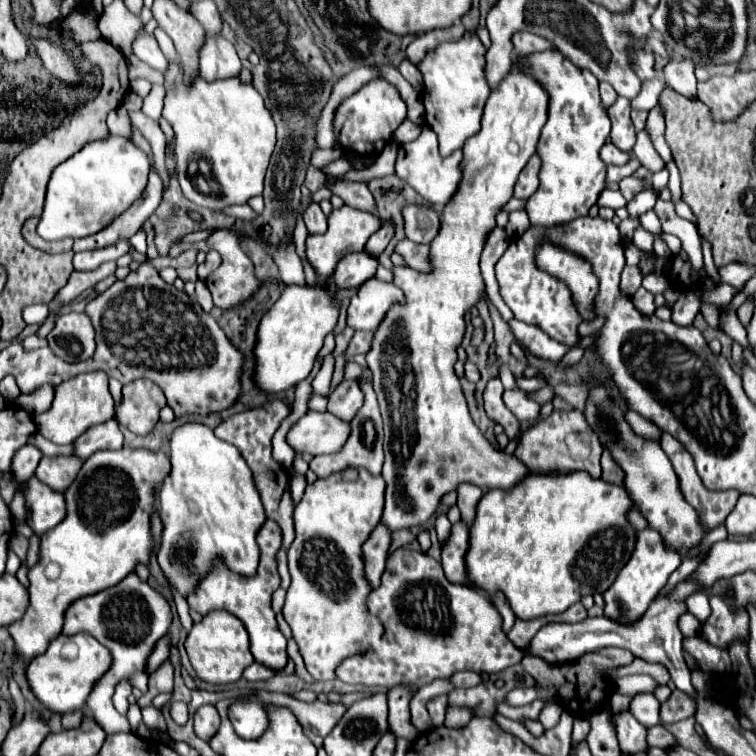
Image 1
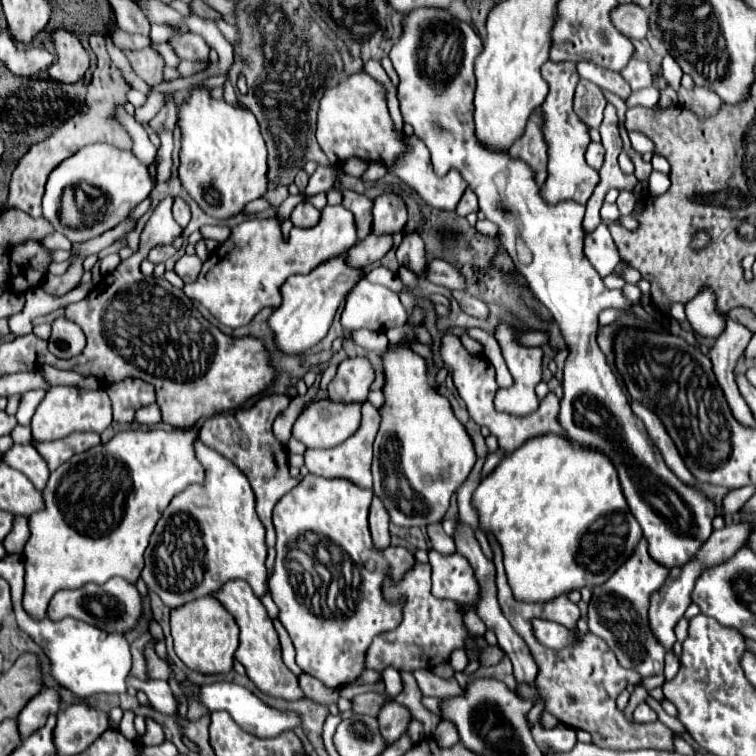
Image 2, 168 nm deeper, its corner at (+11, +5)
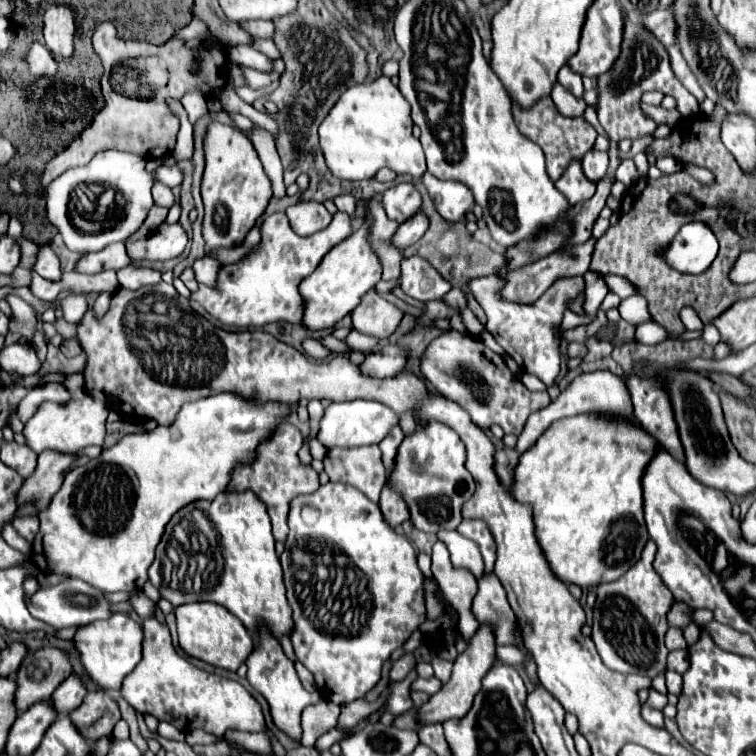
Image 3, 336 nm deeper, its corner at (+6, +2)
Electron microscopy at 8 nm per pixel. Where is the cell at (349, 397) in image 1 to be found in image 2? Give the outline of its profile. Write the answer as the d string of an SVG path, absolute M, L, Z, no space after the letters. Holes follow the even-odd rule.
M345 359L337 367L335 379L329 383L329 399L337 403L359 403L367 397L375 373L367 359Z

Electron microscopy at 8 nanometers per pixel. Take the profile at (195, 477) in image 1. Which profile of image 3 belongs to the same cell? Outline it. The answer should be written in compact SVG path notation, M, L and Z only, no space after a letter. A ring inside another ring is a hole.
M222 492L212 502L198 500L180 508L166 526L166 532L156 548L156 560L152 562L148 574L150 582L160 590L162 598L172 602L172 606L188 602L216 602L240 618L254 640L258 640L260 624L264 624L276 640L292 634L292 608L286 600L282 566L274 550L270 518L266 516L265 504L253 492L244 492L242 496L226 496L226 492Z

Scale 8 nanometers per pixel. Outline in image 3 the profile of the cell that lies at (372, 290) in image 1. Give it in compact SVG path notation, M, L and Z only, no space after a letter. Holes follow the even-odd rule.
M370 290L362 298L358 308L352 312L352 322L358 332L382 340L388 338L398 328L402 316L404 314L398 306L380 298L376 290Z

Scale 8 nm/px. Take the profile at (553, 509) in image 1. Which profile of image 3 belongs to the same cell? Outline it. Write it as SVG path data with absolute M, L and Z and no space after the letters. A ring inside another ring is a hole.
M590 412L554 422L536 444L520 456L512 494L518 502L532 504L538 542L560 580L578 584L580 588L614 582L638 560L648 540L642 510L642 476L658 448L660 442L640 424L620 416Z

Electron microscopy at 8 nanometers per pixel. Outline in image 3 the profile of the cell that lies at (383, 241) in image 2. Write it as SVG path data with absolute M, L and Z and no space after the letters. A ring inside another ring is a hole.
M418 210L410 220L406 220L398 228L398 236L394 236L394 244L398 244L398 248L412 246L414 242L418 242L424 236L424 232L428 230L428 226L430 226L428 216L422 210Z

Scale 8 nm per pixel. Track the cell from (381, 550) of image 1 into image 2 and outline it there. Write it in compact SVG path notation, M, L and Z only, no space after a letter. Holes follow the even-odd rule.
M373 497L373 503L371 503L369 529L371 529L375 549L379 551L387 549L389 547L389 515L385 513L385 507L381 505L381 501L377 501L377 497Z

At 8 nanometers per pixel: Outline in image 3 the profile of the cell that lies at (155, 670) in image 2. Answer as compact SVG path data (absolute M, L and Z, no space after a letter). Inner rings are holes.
M156 616L142 622L144 626L144 656L138 668L126 676L120 696L142 716L150 714L160 722L174 724L178 730L204 730L222 736L228 730L264 732L264 716L260 704L250 692L230 678L220 678L196 668L188 658L180 656L172 644L170 630Z

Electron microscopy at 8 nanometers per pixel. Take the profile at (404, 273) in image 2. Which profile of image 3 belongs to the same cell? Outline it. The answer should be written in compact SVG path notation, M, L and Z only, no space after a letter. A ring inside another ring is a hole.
M467 306L460 310L460 315L464 325L473 336L479 336L486 330L486 327L481 324L481 322L476 318L476 316L474 316L472 311Z

